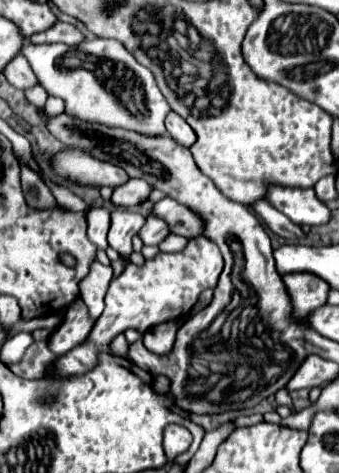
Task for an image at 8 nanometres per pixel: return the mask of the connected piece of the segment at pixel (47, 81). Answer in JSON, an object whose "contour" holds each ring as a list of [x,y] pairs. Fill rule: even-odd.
{"contour":[[[91,39],[83,41],[75,47],[65,43],[51,43],[51,45],[33,45],[25,43],[21,47],[21,53],[27,57],[33,73],[37,75],[39,83],[45,87],[45,91],[53,97],[61,97],[65,101],[65,115],[77,117],[81,121],[89,123],[101,123],[107,127],[123,127],[137,131],[141,135],[165,135],[165,117],[169,115],[171,107],[167,105],[165,97],[159,93],[159,87],[155,83],[153,73],[139,65],[137,59],[117,41],[113,39]]]}

